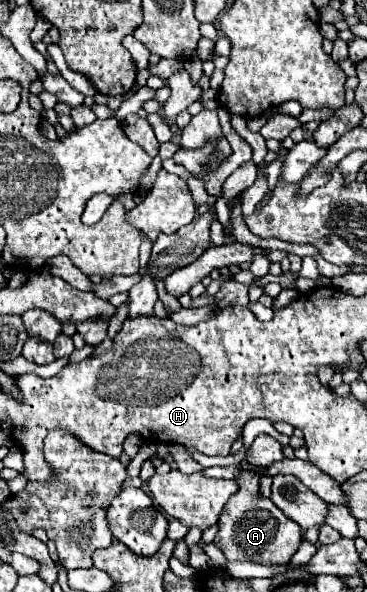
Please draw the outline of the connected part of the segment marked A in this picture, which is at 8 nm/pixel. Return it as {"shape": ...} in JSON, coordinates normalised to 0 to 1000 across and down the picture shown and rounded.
{"shape":[[[662,797],[646,814],[657,814],[657,828],[619,848],[613,861],[597,875],[597,899],[586,905],[586,919],[608,929],[624,949],[635,946],[678,946],[706,953],[787,953],[793,939],[815,929],[826,912],[820,892],[777,875],[738,845],[706,841],[706,801]]]}

